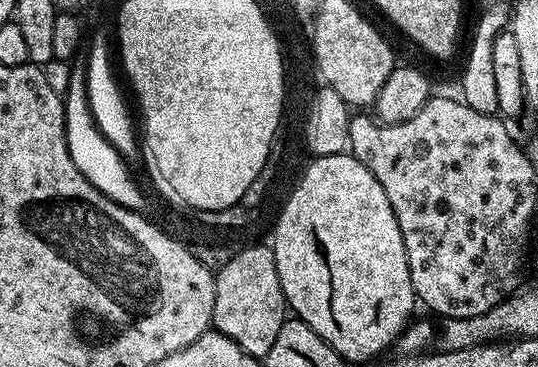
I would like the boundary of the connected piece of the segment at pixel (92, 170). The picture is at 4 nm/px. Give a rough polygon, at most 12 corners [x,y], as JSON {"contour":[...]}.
{"contour":[[76,58],[64,94],[66,141],[82,175],[123,208],[149,199],[91,115],[87,64]]}

